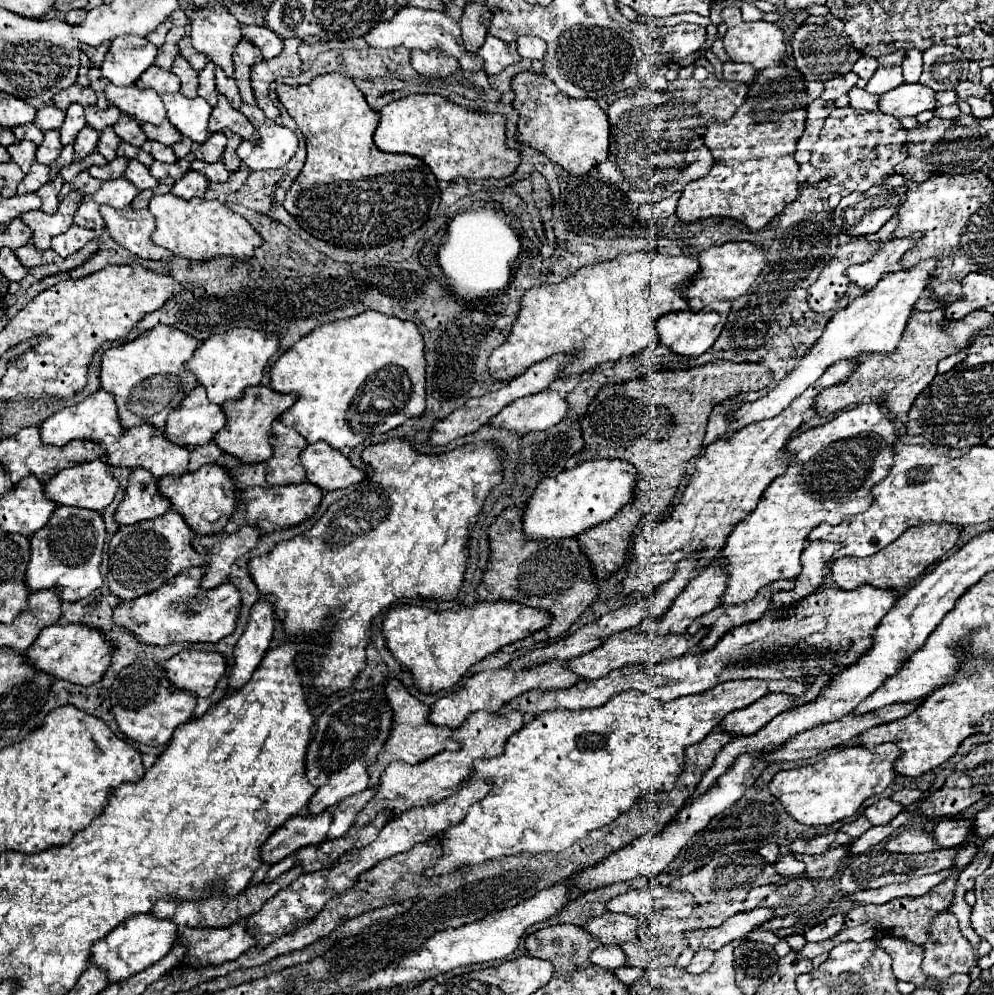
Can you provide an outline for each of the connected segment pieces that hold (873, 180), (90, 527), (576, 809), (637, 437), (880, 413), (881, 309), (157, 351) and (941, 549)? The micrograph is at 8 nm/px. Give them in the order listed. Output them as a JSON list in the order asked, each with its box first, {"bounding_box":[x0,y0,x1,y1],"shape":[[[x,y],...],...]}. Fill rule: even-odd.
[{"bounding_box":[812,108,908,190],"shape":[[[836,108],[820,134],[820,140],[812,146],[812,164],[822,172],[828,184],[844,186],[846,190],[868,190],[874,184],[882,184],[894,166],[906,158],[904,140],[908,130],[888,114],[856,112],[852,108]]]},{"bounding_box":[26,506,106,602],"shape":[[[58,506],[52,512],[48,524],[40,528],[30,540],[32,552],[26,568],[26,588],[30,588],[30,592],[58,588],[64,602],[76,602],[86,598],[94,588],[102,586],[100,562],[104,540],[106,530],[100,512]]]},{"bounding_box":[426,680,806,876],"shape":[[[730,680],[708,692],[680,696],[670,702],[644,700],[644,692],[622,692],[612,696],[604,706],[588,710],[552,710],[536,716],[512,734],[504,754],[472,764],[470,782],[488,778],[492,790],[484,800],[470,806],[468,814],[456,826],[440,834],[442,856],[426,870],[426,876],[456,872],[466,864],[480,864],[498,856],[514,856],[520,852],[562,852],[588,832],[610,824],[618,814],[628,812],[638,798],[652,790],[674,788],[674,780],[684,766],[684,750],[710,734],[726,714],[746,708],[760,696],[784,692],[800,696],[806,692],[802,680]]]},{"bounding_box":[578,360,772,578],"shape":[[[718,360],[712,364],[700,366],[700,368],[666,370],[666,372],[656,372],[642,380],[610,384],[610,386],[604,386],[596,394],[596,398],[588,406],[588,412],[580,420],[582,438],[584,438],[582,454],[588,454],[586,458],[618,458],[618,460],[630,462],[638,474],[638,486],[636,486],[638,492],[634,492],[632,502],[628,502],[612,520],[606,520],[578,536],[578,544],[582,544],[582,550],[586,552],[590,564],[594,566],[596,578],[606,578],[624,566],[630,534],[638,526],[638,518],[668,510],[678,490],[680,480],[684,478],[688,460],[700,454],[702,438],[706,432],[706,422],[708,422],[712,408],[742,392],[762,390],[770,382],[772,382],[772,374],[762,364],[734,364],[728,360]]]},{"bounding_box":[720,404,898,606],"shape":[[[860,404],[852,410],[846,410],[838,414],[834,420],[826,422],[824,426],[810,428],[786,444],[788,454],[792,454],[788,462],[788,470],[772,480],[770,488],[762,494],[762,500],[758,502],[756,510],[730,532],[726,546],[722,548],[722,566],[728,574],[726,594],[722,594],[720,606],[734,606],[744,604],[748,600],[754,600],[760,588],[764,588],[770,582],[776,580],[790,580],[796,578],[802,570],[800,566],[800,554],[806,544],[806,536],[810,530],[814,530],[818,524],[826,522],[830,526],[836,526],[842,522],[844,516],[866,512],[874,500],[870,494],[870,488],[880,482],[892,468],[892,446],[898,442],[898,434],[892,428],[892,422],[888,420],[888,410],[882,404]]]},{"bounding_box":[728,260,936,432],"shape":[[[922,260],[920,264],[916,264],[912,270],[906,272],[892,272],[886,274],[870,292],[866,292],[864,296],[856,298],[852,304],[848,304],[848,308],[840,308],[826,324],[822,336],[814,342],[814,346],[802,356],[802,360],[794,366],[794,370],[782,380],[778,382],[778,386],[774,390],[770,390],[766,396],[754,400],[754,402],[746,402],[740,408],[732,410],[728,414],[728,420],[734,424],[732,432],[772,418],[776,414],[780,414],[796,396],[800,396],[808,386],[812,386],[826,368],[830,368],[830,364],[836,364],[838,360],[860,360],[860,354],[872,354],[872,352],[892,352],[904,332],[906,320],[912,312],[912,306],[916,304],[918,296],[922,294],[922,290],[926,288],[928,276],[934,270],[936,260]]]},{"bounding_box":[100,326,200,430],"shape":[[[154,326],[140,334],[136,340],[122,346],[110,346],[102,354],[100,362],[100,386],[114,394],[120,414],[122,430],[142,424],[154,424],[164,428],[166,416],[196,388],[196,378],[184,368],[184,362],[200,342],[176,328]]]},{"bounding_box":[832,522,960,590],"shape":[[[928,522],[928,524],[912,526],[900,538],[896,538],[892,544],[888,544],[886,548],[882,548],[872,556],[838,558],[832,564],[832,578],[836,586],[842,590],[854,590],[864,584],[872,584],[876,588],[902,588],[908,582],[912,582],[916,576],[920,576],[930,564],[934,564],[950,548],[954,548],[954,544],[958,542],[958,536],[960,536],[960,530],[950,524]]]}]

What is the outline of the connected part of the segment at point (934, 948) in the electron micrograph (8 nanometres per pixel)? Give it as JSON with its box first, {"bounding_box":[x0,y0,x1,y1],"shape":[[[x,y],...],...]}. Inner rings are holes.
{"bounding_box":[922,912,976,978],"shape":[[[942,912],[932,920],[930,938],[924,944],[922,970],[928,976],[950,978],[956,972],[968,972],[976,962],[972,944],[960,934],[952,912]]]}

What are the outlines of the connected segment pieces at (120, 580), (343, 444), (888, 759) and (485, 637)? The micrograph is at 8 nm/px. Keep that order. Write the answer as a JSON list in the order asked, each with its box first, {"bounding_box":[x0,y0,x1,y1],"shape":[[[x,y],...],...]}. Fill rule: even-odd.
[{"bounding_box":[108,510,208,600],"shape":[[[168,510],[162,518],[138,522],[132,526],[120,526],[108,544],[110,556],[110,572],[108,572],[108,588],[120,600],[134,600],[148,592],[154,592],[166,580],[178,576],[182,570],[190,566],[204,568],[208,564],[206,554],[198,554],[192,548],[194,532],[184,524],[178,512]]]},{"bounding_box":[270,310,424,450],"shape":[[[368,310],[318,326],[298,340],[272,366],[270,386],[280,394],[298,396],[296,404],[280,416],[282,424],[294,426],[308,444],[322,440],[332,448],[348,450],[422,414],[424,374],[424,338],[416,324]]]},{"bounding_box":[768,742,898,826],"shape":[[[890,742],[870,750],[862,746],[842,748],[816,764],[778,772],[768,784],[768,790],[784,804],[786,812],[790,812],[796,822],[804,826],[828,826],[850,818],[866,798],[884,792],[894,780],[892,766],[896,758],[898,746]]]},{"bounding_box":[380,600,548,694],"shape":[[[498,600],[478,602],[456,612],[432,612],[428,608],[400,604],[384,616],[380,628],[392,656],[412,674],[414,686],[422,694],[438,694],[442,690],[454,688],[472,664],[548,624],[548,612],[534,610],[518,602]]]}]

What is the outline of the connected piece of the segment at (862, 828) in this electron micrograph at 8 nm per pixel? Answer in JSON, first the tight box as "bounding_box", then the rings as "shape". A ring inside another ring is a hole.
{"bounding_box":[840,816,872,838],"shape":[[[858,816],[858,818],[852,820],[850,824],[844,824],[840,830],[846,832],[846,834],[850,834],[852,838],[858,838],[858,836],[862,836],[870,826],[872,826],[872,824],[870,824],[864,816]]]}

